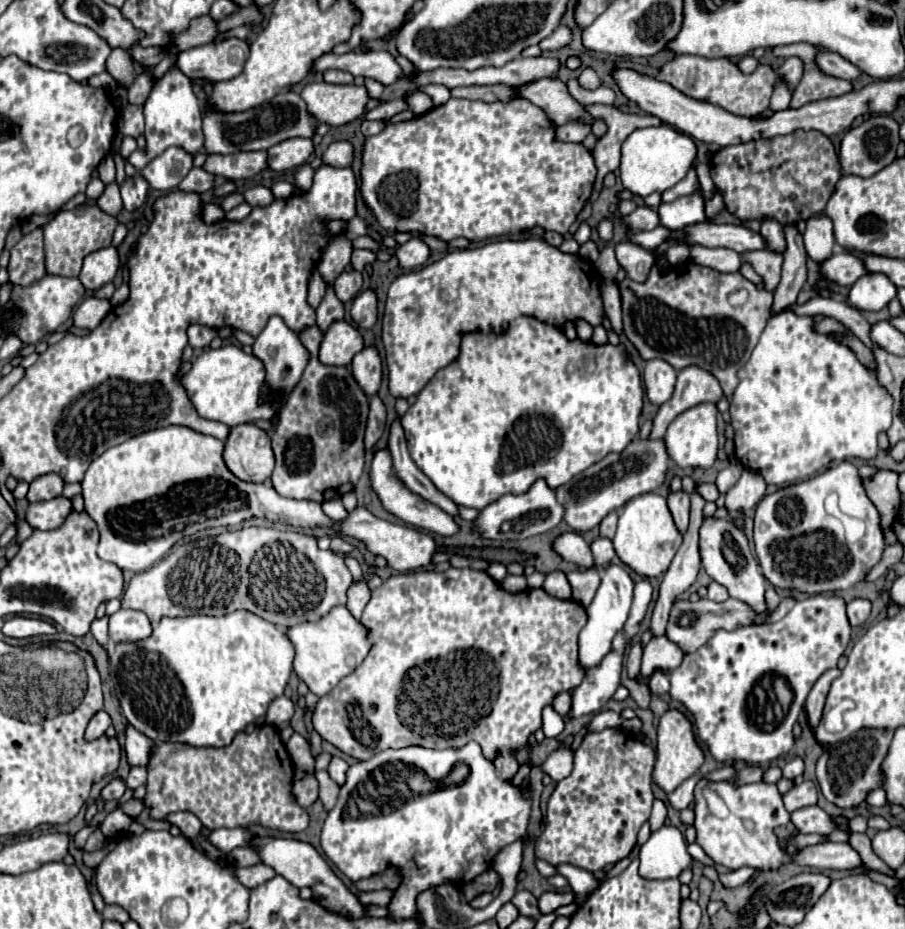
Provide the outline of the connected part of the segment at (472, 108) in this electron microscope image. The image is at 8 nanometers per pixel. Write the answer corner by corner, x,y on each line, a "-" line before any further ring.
451,98
449,102
435,106
427,110
425,114
399,122
399,124
389,124
385,130
381,130
377,136
369,136
363,142
363,154
361,154
361,198
365,206
373,212
375,220
379,222
381,228
391,230
391,232
417,232
417,234
429,234
437,236
443,242
449,242
453,238
467,238
471,242
481,242
487,238
499,238
499,236
509,236
509,234
523,234
535,226
541,226
543,230
555,230
559,234
567,234
569,226
577,220
577,214
589,200
593,192
593,182
597,174
595,158
589,148
585,148
581,142
571,144
571,142
559,142
555,138
555,124
539,110
539,106
531,106
525,98
511,98
511,102
479,102
479,100
457,100

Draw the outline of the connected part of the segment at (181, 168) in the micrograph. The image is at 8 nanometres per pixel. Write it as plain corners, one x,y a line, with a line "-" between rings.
171,146
163,154
153,158
141,170
141,174
151,184
151,188
171,190
179,186
179,182
187,176
191,168
193,168
193,154
187,154
187,150
179,150
179,146

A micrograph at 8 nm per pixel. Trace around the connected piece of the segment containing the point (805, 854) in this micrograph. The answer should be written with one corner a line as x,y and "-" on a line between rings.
841,842
807,846
793,856
793,862
813,868
839,868
839,870
853,870
863,866
859,852
851,848
851,844
841,844

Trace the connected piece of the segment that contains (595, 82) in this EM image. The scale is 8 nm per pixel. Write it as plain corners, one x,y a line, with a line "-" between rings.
583,68
581,76
579,76
579,84
583,88
587,88
587,90
597,90
601,86
601,80
599,80
599,76
591,68

